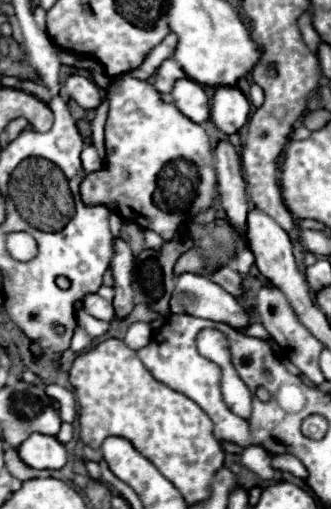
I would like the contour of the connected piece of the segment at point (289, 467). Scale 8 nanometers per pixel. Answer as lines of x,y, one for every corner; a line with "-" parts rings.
278,454
278,456
274,456
274,458
272,458
272,468
292,472
292,474
298,476
298,478
308,478
306,466
304,466
298,458
294,458
292,454

